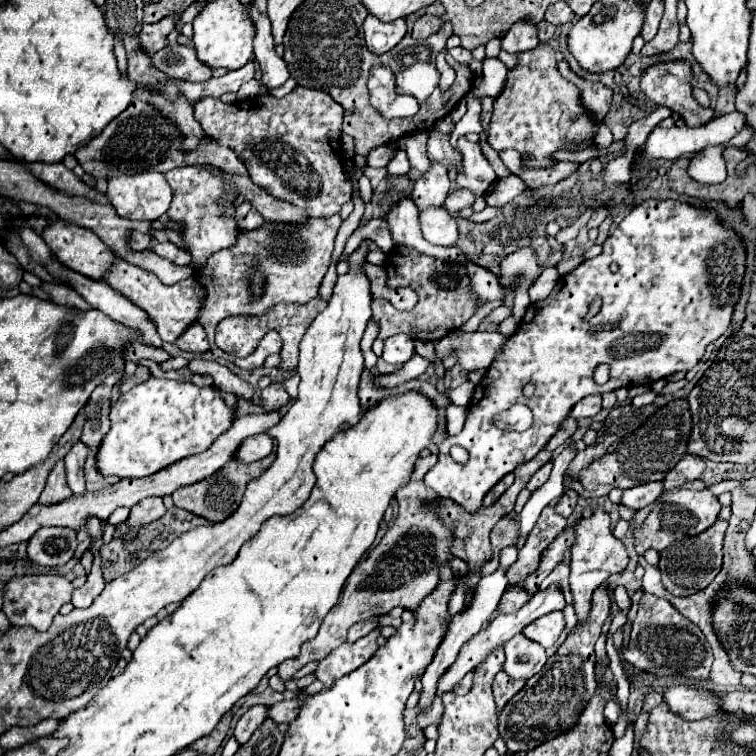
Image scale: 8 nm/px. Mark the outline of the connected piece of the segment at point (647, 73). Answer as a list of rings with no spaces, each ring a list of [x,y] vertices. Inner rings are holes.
[[[672,60],[672,62],[656,62],[654,66],[646,68],[642,72],[642,80],[640,80],[640,88],[646,94],[648,100],[656,102],[656,104],[664,104],[668,108],[672,108],[674,112],[678,112],[688,126],[702,126],[708,120],[714,118],[714,112],[708,108],[702,108],[694,96],[692,96],[692,66],[686,60]]]

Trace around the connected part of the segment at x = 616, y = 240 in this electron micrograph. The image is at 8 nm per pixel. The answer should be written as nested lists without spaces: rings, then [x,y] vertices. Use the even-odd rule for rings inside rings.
[[[644,200],[642,204],[634,206],[634,210],[610,232],[610,236],[608,236],[606,242],[602,244],[602,254],[600,254],[600,256],[590,258],[590,260],[584,260],[576,270],[572,270],[568,276],[562,276],[562,278],[558,280],[554,292],[552,292],[546,300],[528,306],[528,312],[524,314],[524,318],[522,318],[520,326],[518,326],[518,330],[506,340],[504,352],[502,352],[502,354],[498,356],[498,360],[488,368],[486,378],[476,386],[474,398],[472,398],[472,402],[470,402],[470,406],[468,406],[468,420],[466,420],[462,432],[456,434],[456,436],[446,438],[446,440],[440,444],[438,464],[436,464],[434,468],[430,468],[430,472],[428,472],[426,478],[424,478],[424,484],[426,484],[428,488],[432,488],[440,498],[452,498],[454,502],[462,504],[468,512],[472,512],[472,510],[480,508],[484,494],[486,494],[502,476],[506,476],[508,472],[514,472],[514,468],[516,468],[518,464],[528,462],[528,460],[531,460],[544,448],[544,444],[550,440],[550,436],[552,436],[552,434],[560,428],[560,424],[566,420],[570,408],[572,408],[578,400],[582,400],[584,396],[588,396],[588,394],[612,392],[612,390],[622,388],[622,386],[652,384],[654,380],[668,378],[668,376],[672,376],[672,374],[676,374],[676,372],[688,372],[688,370],[692,370],[692,368],[700,362],[700,358],[704,356],[706,346],[712,344],[714,340],[718,340],[718,338],[728,330],[730,320],[732,320],[734,306],[736,306],[738,300],[740,300],[740,290],[742,290],[744,274],[746,274],[746,246],[744,246],[744,240],[742,240],[742,236],[740,236],[732,226],[726,226],[726,224],[722,222],[722,218],[716,214],[716,210],[706,208],[706,206],[692,206],[692,204],[678,202],[678,200]],[[612,262],[618,264],[618,270],[616,270],[616,272],[610,272],[610,264],[612,264]],[[594,298],[600,298],[600,300],[602,300],[602,306],[600,306],[600,312],[598,312],[596,316],[588,316],[588,310],[590,310],[590,304],[592,304]],[[602,362],[610,364],[610,380],[608,380],[604,386],[598,386],[598,384],[594,382],[592,374],[594,374],[594,368],[596,368],[598,364],[602,364]],[[528,382],[534,382],[534,384],[536,384],[536,394],[534,394],[532,398],[524,398],[524,394],[522,394],[522,388],[524,388],[524,384],[528,384]],[[516,402],[526,404],[526,406],[532,410],[532,414],[534,414],[534,424],[532,424],[528,430],[524,430],[524,432],[506,432],[506,430],[500,430],[500,428],[494,424],[494,416],[500,414],[502,410],[514,406]],[[454,444],[458,444],[458,446],[462,446],[462,448],[466,448],[466,450],[470,452],[470,460],[468,460],[466,464],[458,464],[458,462],[452,460],[450,448],[452,448]]]

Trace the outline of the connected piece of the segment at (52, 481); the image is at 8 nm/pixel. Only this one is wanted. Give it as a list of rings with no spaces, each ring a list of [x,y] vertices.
[[[64,462],[56,464],[52,468],[52,474],[46,480],[46,488],[40,494],[38,504],[50,506],[50,504],[58,504],[60,500],[68,500],[72,496],[72,490],[66,484],[66,474],[64,474]]]

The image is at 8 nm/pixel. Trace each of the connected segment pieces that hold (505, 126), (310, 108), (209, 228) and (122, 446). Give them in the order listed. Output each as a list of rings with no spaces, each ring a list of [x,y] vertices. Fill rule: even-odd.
[[[540,42],[536,48],[528,50],[528,52],[518,52],[518,64],[514,68],[508,70],[508,78],[504,84],[504,90],[500,92],[500,96],[494,100],[494,114],[492,114],[492,122],[488,128],[488,144],[494,150],[506,150],[506,148],[514,148],[520,154],[526,152],[532,162],[530,166],[534,168],[542,168],[548,166],[550,154],[562,148],[570,148],[570,146],[578,146],[584,140],[594,140],[598,126],[592,126],[588,120],[588,114],[582,112],[580,108],[580,98],[578,98],[578,88],[572,86],[568,80],[564,80],[556,68],[556,54],[554,48],[548,42]]]
[[[296,86],[288,96],[284,98],[274,98],[274,96],[258,96],[258,98],[248,98],[248,100],[242,100],[242,102],[232,102],[232,104],[224,104],[220,102],[218,98],[200,98],[196,104],[194,104],[194,116],[196,120],[202,124],[206,136],[212,136],[212,140],[216,140],[218,144],[222,146],[228,146],[236,152],[236,156],[246,164],[248,172],[250,172],[250,178],[254,184],[258,184],[260,188],[264,188],[268,194],[276,196],[278,200],[288,200],[292,206],[304,210],[308,216],[312,218],[326,218],[326,216],[334,216],[340,212],[342,204],[348,202],[352,198],[352,184],[348,180],[348,176],[344,174],[342,170],[342,150],[340,150],[340,134],[342,134],[342,106],[336,104],[328,92],[322,92],[322,90],[312,90],[312,88],[304,88],[304,86]]]
[[[180,166],[172,168],[166,174],[166,180],[173,190],[172,204],[168,208],[168,218],[184,222],[184,242],[190,248],[190,254],[194,258],[192,266],[200,268],[206,258],[216,252],[218,248],[228,248],[236,238],[236,220],[234,220],[234,188],[228,186],[222,178],[212,176],[206,168],[200,166]]]
[[[150,378],[138,386],[134,386],[128,394],[120,396],[110,412],[110,430],[98,446],[96,452],[96,468],[102,476],[114,478],[144,478],[150,476],[180,458],[204,452],[210,444],[232,424],[232,410],[224,404],[224,400],[208,386],[198,388],[192,382],[178,380],[158,380]]]

